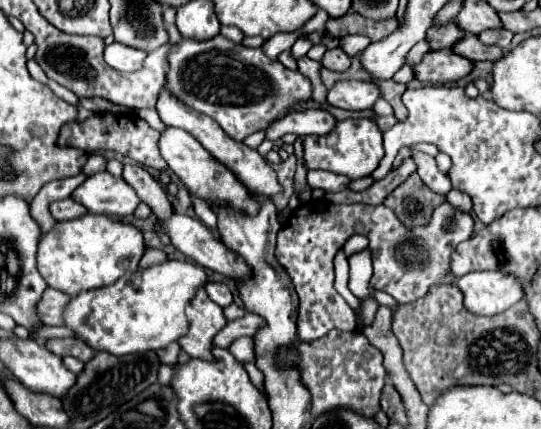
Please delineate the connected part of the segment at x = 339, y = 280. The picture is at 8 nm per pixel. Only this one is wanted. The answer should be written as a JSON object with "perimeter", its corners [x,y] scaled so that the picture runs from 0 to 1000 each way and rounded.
{"perimeter":[[[630,580],[617,601],[619,655],[617,669],[625,683],[638,697],[654,730],[665,718],[665,702],[658,695],[643,671],[645,653],[645,615],[643,606]]]}

